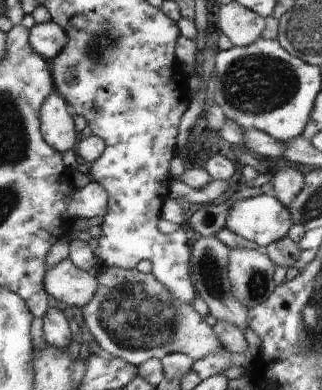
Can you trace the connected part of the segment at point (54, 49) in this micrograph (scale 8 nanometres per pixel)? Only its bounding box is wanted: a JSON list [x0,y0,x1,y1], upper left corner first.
[29,21,67,59]

